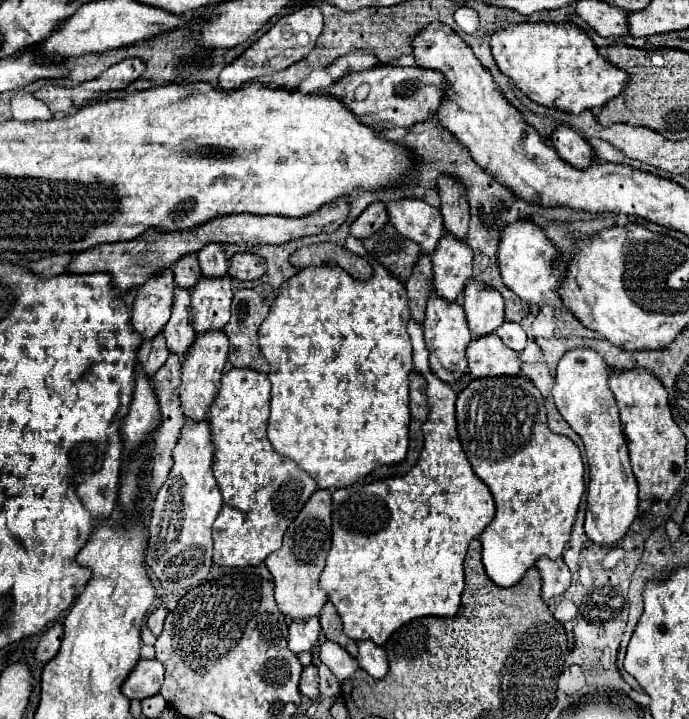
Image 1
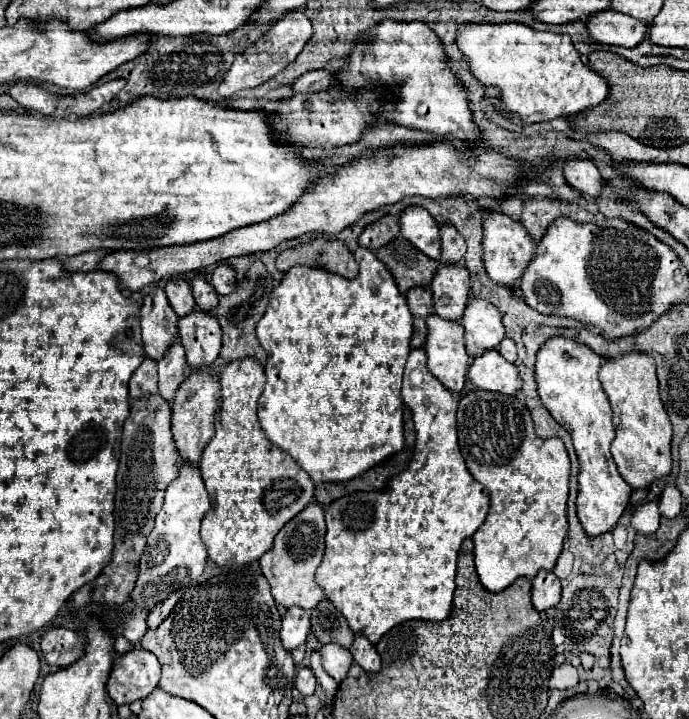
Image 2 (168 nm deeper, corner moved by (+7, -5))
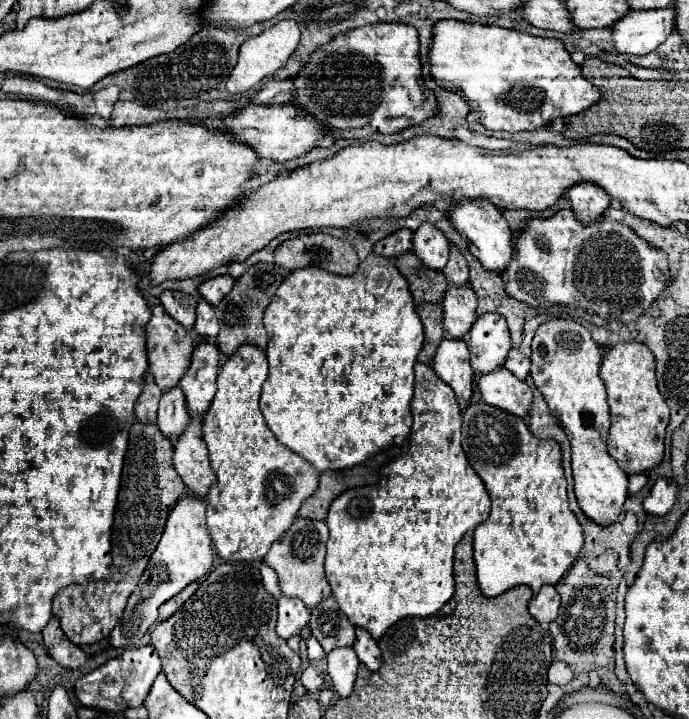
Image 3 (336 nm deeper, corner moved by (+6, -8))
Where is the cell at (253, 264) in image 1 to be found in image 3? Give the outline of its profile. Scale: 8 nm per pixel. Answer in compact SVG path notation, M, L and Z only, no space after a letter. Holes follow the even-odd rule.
M221 275L221 277L213 277L213 279L207 279L199 285L199 295L211 303L211 305L217 305L229 291L231 291L231 285L235 285L235 281L227 275Z

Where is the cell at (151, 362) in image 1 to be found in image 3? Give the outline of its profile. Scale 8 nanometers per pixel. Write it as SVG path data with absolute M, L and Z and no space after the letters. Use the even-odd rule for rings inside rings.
M145 375L145 389L143 395L139 397L137 405L135 405L135 413L139 423L155 423L157 419L157 409L159 409L159 399L161 399L161 391L155 385L151 375Z

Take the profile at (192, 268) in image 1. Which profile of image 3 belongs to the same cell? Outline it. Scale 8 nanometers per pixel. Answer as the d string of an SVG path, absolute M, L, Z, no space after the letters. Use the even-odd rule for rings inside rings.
M163 291L161 293L161 305L163 309L187 331L193 329L195 323L195 309L197 309L197 299L183 293L183 291Z

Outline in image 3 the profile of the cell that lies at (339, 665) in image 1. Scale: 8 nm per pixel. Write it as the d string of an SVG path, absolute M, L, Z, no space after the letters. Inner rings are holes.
M339 647L327 655L327 661L327 673L331 677L333 689L339 697L349 697L355 685L355 673L359 665L357 653L353 651L353 647Z

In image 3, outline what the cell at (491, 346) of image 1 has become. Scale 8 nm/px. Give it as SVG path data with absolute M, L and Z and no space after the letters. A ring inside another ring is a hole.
M505 367L481 375L479 391L483 395L483 401L493 407L499 407L521 419L529 415L533 393L525 381L517 379Z

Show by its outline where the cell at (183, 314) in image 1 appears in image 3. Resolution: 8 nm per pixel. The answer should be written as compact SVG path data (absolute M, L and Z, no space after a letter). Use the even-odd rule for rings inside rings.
M179 387L169 389L159 403L159 415L157 415L157 427L159 431L175 441L187 427L189 417L187 417L187 405L185 405L185 397L183 391Z

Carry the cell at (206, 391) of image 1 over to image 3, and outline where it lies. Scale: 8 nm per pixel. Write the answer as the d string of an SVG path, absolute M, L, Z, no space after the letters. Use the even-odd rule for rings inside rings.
M189 421L187 429L183 435L175 441L175 457L173 465L179 477L183 479L187 491L193 497L205 499L211 485L215 485L215 473L209 465L209 453L207 447L203 445L201 437L201 427L203 423L195 425L195 421Z

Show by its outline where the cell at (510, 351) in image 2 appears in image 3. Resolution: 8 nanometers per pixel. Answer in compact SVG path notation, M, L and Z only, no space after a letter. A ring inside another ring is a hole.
M511 349L511 353L507 355L507 361L505 361L505 369L509 369L519 379L529 377L529 365L531 365L531 361L519 349Z

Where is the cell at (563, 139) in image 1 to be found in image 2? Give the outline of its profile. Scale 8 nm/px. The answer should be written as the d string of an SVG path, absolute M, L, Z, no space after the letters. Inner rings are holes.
M570 156L564 160L564 178L580 194L598 198L602 194L602 176L590 158Z

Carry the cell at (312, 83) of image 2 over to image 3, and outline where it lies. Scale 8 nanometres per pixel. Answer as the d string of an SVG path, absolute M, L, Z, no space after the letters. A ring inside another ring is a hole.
M269 81L265 83L249 101L255 105L271 105L271 103L291 103L291 97L295 97L295 89L293 89L293 81Z

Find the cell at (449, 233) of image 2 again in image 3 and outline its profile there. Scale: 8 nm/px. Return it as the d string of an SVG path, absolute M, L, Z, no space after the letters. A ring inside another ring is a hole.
M451 247L451 255L449 255L449 261L447 261L445 269L443 269L443 275L455 287L467 285L467 281L469 281L469 269L467 269L467 261L465 261L465 257L463 257L463 253L459 249Z

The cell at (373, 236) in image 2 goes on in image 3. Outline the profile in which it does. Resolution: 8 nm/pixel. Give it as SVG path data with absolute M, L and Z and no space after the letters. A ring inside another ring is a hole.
M399 229L399 233L391 233L391 237L385 237L375 245L375 253L383 257L399 257L401 253L407 253L413 249L413 231L411 229Z

